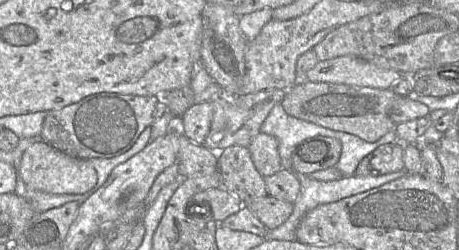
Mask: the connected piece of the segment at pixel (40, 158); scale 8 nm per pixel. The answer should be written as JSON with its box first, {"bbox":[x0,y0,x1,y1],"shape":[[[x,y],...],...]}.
{"bbox":[20,140,97,194],"shape":[[[42,140],[36,141],[24,152],[20,176],[29,189],[50,194],[82,194],[97,183],[97,172],[88,160],[69,156]]]}

